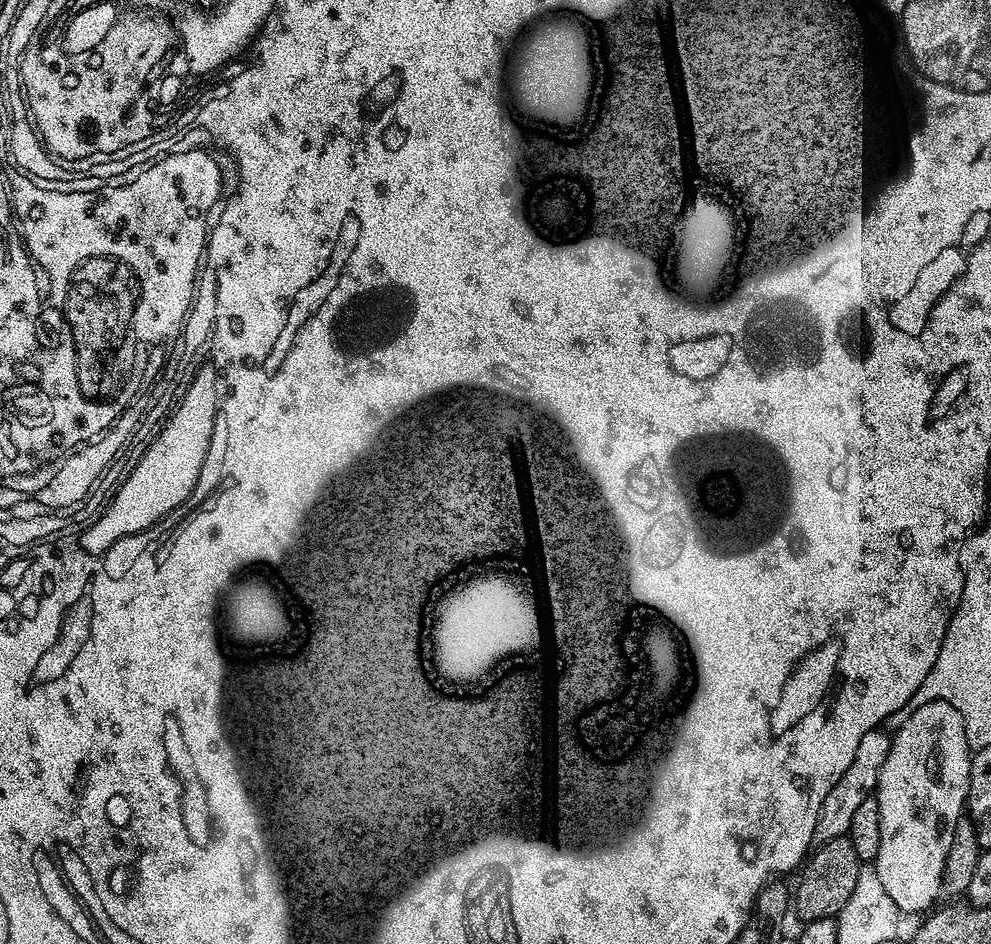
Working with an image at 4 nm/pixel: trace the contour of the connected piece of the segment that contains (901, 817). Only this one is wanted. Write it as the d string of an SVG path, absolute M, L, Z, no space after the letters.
M931 700L921 708L913 707L904 718L892 736L890 754L876 783L874 795L878 812L882 814L882 846L874 867L878 878L882 878L882 886L886 886L886 894L894 898L894 906L900 913L924 914L937 903L936 896L942 892L946 858L956 837L958 822L966 812L973 753L968 746L962 714L958 714L948 700Z

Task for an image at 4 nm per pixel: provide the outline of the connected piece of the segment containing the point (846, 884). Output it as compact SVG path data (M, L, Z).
M839 836L819 845L808 858L808 865L805 866L804 873L801 874L800 881L796 884L796 892L794 888L795 915L797 912L802 918L801 921L804 922L839 917L846 902L850 902L850 894L854 894L854 886L858 882L858 874L862 867L858 850L854 850L847 836Z

